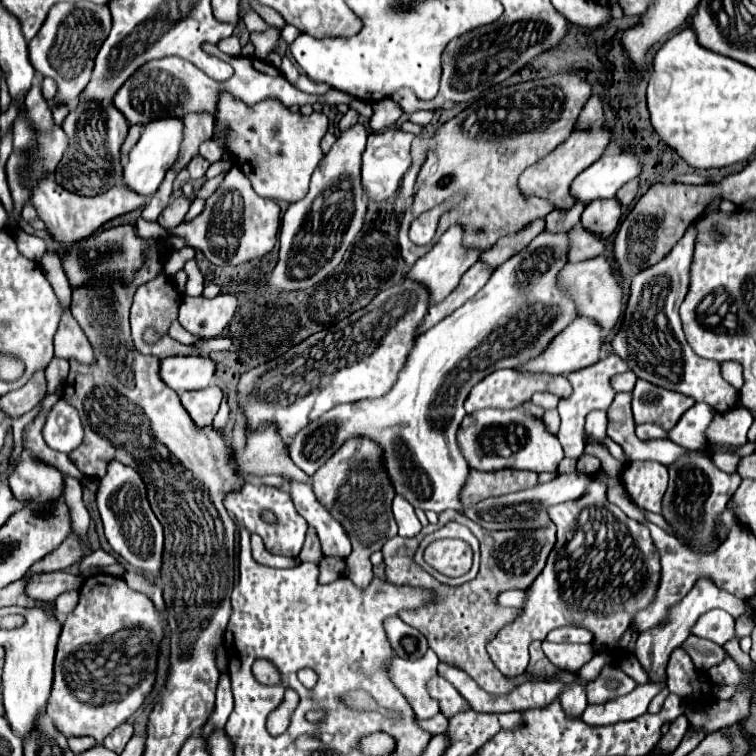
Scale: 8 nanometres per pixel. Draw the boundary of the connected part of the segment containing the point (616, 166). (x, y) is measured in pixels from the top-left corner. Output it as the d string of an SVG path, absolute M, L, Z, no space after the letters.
M633 151L603 155L575 177L571 183L571 197L575 203L585 205L595 199L611 199L627 181L635 179L639 171L641 165Z

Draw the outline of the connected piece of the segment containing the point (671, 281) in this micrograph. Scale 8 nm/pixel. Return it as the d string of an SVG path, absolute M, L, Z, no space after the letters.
M689 227L685 237L673 247L671 255L667 255L663 263L657 263L647 271L639 271L639 275L631 279L623 323L613 337L611 347L639 379L645 379L663 389L679 391L693 397L695 401L711 405L719 413L725 413L735 407L737 399L740 398L739 391L721 377L721 365L717 361L709 361L693 353L681 331L679 305L685 299L689 287L693 243L695 229Z

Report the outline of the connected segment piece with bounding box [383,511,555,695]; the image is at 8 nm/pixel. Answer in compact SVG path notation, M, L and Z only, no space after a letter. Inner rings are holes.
M443 511L439 515L439 523L425 527L417 537L411 537L411 539L393 537L383 545L385 579L393 585L409 585L413 589L423 589L423 587L431 589L435 593L433 603L413 609L413 611L401 611L399 617L407 625L419 629L427 637L429 647L437 651L439 659L443 659L451 665L463 667L463 671L467 671L479 683L479 687L483 687L489 693L501 695L501 693L515 689L515 685L511 685L497 671L495 663L489 659L485 645L497 635L497 631L503 625L507 625L507 621L515 619L517 611L499 607L495 603L495 599L505 589L527 589L531 585L531 581L543 571L547 555L551 553L553 545L555 545L555 525L553 523L549 523L547 527L529 529L529 531L515 531L515 529L489 531L489 529L479 527L475 521L467 519L459 511ZM447 521L457 521L461 525L469 527L471 533L481 543L481 569L473 581L469 581L461 587L447 587L447 585L439 583L437 579L433 579L429 573L425 573L419 565L413 563L413 553L417 549L417 543L423 539L423 535L443 527ZM401 547L407 549L405 555L399 555Z

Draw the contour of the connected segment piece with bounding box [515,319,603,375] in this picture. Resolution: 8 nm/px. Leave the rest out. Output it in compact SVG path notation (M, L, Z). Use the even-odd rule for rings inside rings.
M575 319L571 325L567 325L559 335L553 337L553 341L543 349L541 355L535 359L517 365L515 369L521 373L547 373L547 375L569 375L573 371L579 371L583 367L589 367L599 361L599 351L601 351L601 329L597 323L589 319Z

